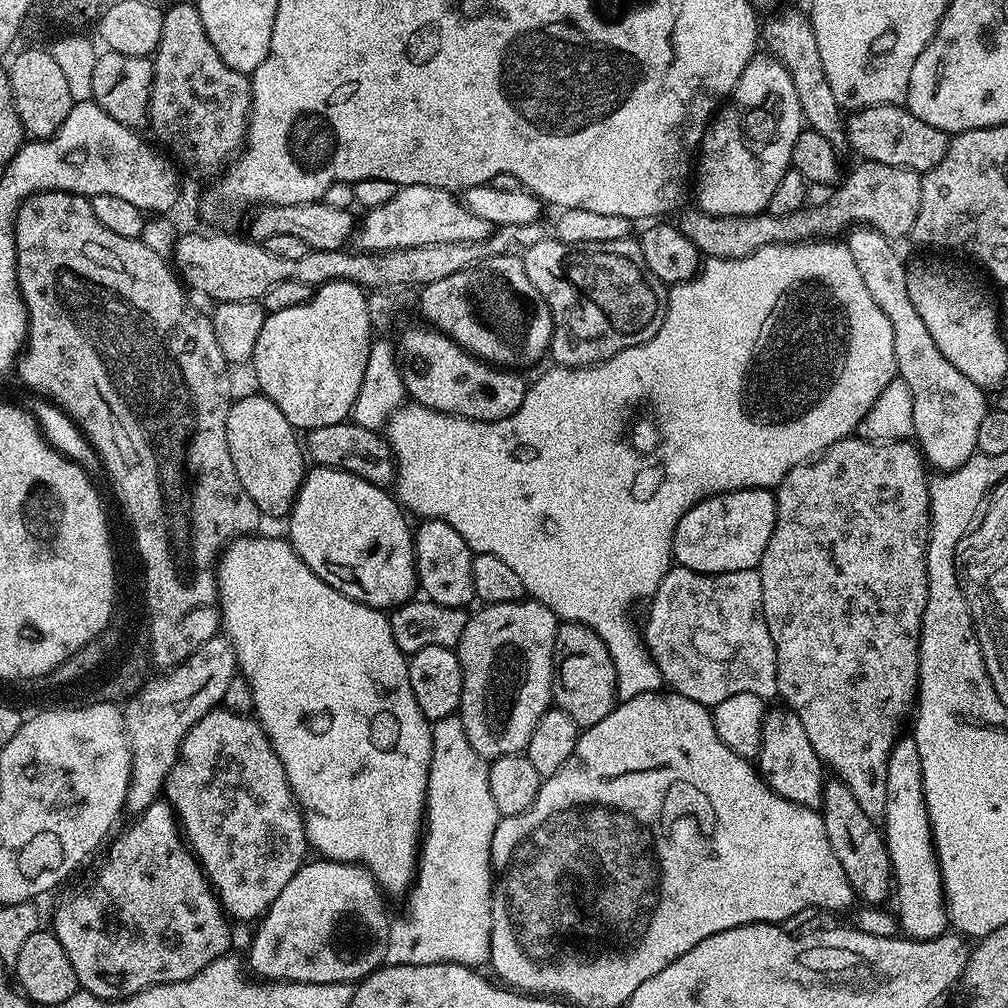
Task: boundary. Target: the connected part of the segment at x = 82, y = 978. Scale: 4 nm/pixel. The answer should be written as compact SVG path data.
M157 798L153 804L146 806L146 810L135 817L136 820L116 841L113 839L107 845L108 857L104 860L104 865L96 872L96 877L92 880L92 885L88 888L88 893L72 892L56 908L56 913L52 916L50 931L56 935L58 942L62 942L62 950L66 950L66 958L70 958L70 966L74 966L76 983L81 989L90 994L94 994L100 1000L122 1000L133 996L136 992L141 992L143 988L152 988L156 984L173 984L182 982L194 974L198 974L210 962L214 962L219 956L225 955L229 951L228 943L232 936L228 933L229 917L225 916L220 900L216 893L212 891L212 886L208 882L200 864L192 849L188 847L180 830L175 812L172 805L163 798Z

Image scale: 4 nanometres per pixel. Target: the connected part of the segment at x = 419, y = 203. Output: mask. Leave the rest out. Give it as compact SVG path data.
M430 186L397 187L390 202L367 209L364 221L359 221L354 232L354 240L363 251L382 253L393 252L399 248L417 248L438 242L466 242L477 244L493 232L493 225L478 214L470 214L463 203L453 193Z

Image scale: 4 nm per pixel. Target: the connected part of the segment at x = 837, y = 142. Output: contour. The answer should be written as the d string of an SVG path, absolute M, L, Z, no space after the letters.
M788 8L777 16L772 16L762 24L762 40L768 43L767 51L781 60L794 82L800 108L804 112L807 127L813 132L822 134L840 150L846 144L846 116L839 102L826 82L826 70L822 70L822 57L818 55L818 38L814 38L811 19L796 8Z

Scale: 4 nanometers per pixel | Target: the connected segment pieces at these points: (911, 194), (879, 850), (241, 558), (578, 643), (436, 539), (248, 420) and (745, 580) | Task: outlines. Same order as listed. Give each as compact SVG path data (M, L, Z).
M860 160L857 165L849 176L847 173L839 181L837 192L825 204L813 203L794 210L794 214L781 216L766 210L753 216L711 216L693 210L678 220L678 227L690 242L694 242L701 257L714 260L746 258L754 254L754 250L762 250L762 246L771 244L799 244L801 240L836 238L839 232L847 233L855 224L878 230L889 238L907 237L918 218L918 206L922 202L921 173L873 160Z
M839 778L825 779L820 808L826 826L826 838L830 838L830 850L834 850L834 858L838 858L842 870L846 870L846 878L853 893L859 899L861 896L865 905L883 905L884 899L893 895L894 881L888 845L884 842L884 833L878 827L877 821L866 818L866 813L862 806L858 806L850 786L846 786L846 782Z
M249 534L233 540L221 552L216 566L222 632L228 637L236 655L239 675L244 676L246 682L250 682L250 690L254 693L252 707L254 719L268 735L272 749L276 751L286 770L290 790L304 819L309 845L315 851L317 848L320 851L317 853L323 859L355 862L367 868L385 893L407 893L418 867L422 825L426 820L426 793L432 753L432 724L422 714L422 710L418 710L418 702L410 690L409 657L402 650L398 650L398 642L394 642L388 616L381 609L371 608L362 602L354 602L338 590L334 590L334 586L322 582L322 578L318 578L318 574L314 574L314 570L310 570L310 566L306 566L302 558L298 558L298 554L287 539L271 540L268 536L260 535Z
M564 622L556 629L556 649L552 655L552 698L581 730L594 726L616 707L616 671L604 640L584 624Z
M441 520L419 521L414 532L416 546L416 578L418 588L427 599L435 604L451 608L467 609L468 603L476 600L474 578L472 577L472 557L474 555L468 543L450 526Z
M263 394L233 399L226 418L226 442L230 446L230 458L234 458L234 470L242 482L242 490L250 494L254 506L265 517L287 517L304 481L306 456L302 444L296 441L297 429Z
M673 566L662 578L648 606L648 617L644 624L642 620L642 639L671 691L709 706L726 702L726 698L734 694L758 694L758 698L766 702L777 695L776 651L762 614L762 582L757 569L711 576Z

